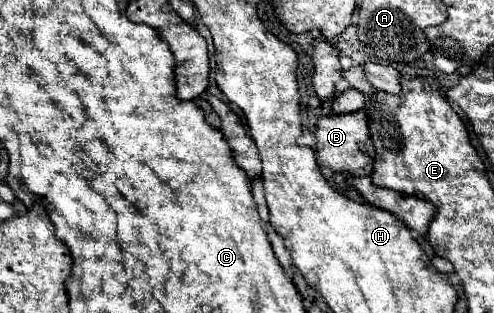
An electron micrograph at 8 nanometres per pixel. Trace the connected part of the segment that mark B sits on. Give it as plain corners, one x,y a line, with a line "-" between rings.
344,114
344,116
322,116
316,122
314,128
316,136
316,162
318,166
330,168
334,172
350,172
356,176
370,176
372,174
372,156
364,154
358,146
358,142
364,142
368,138
368,126
366,126
366,114

